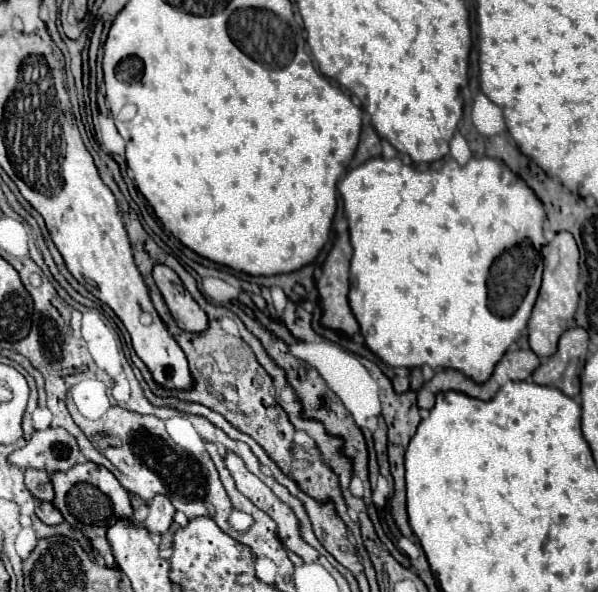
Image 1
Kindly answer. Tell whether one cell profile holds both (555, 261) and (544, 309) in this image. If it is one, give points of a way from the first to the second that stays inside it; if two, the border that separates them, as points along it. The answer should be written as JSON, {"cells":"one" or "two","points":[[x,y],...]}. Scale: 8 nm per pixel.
{"cells":"one","points":[[551,310]]}

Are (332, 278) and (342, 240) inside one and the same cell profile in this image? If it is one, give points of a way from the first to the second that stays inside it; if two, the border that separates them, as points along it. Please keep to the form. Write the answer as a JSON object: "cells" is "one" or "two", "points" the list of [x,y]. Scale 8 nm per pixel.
{"cells":"one","points":[[331,259]]}

